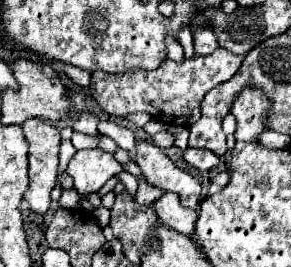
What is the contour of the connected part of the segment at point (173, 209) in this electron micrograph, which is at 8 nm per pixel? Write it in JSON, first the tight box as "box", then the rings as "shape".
{"box":[155,193,199,235],"shape":[[[165,193],[161,199],[155,201],[155,211],[159,211],[159,217],[163,219],[163,223],[183,235],[189,235],[195,227],[195,219],[199,215],[199,211],[195,209],[187,209],[181,201],[177,193]]]}

